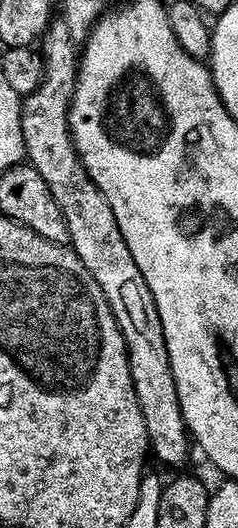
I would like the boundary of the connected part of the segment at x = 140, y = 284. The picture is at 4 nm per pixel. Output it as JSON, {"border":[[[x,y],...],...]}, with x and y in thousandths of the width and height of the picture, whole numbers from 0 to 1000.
{"border":[[[261,32],[231,34],[210,49],[193,55],[193,64],[168,76],[168,98],[176,108],[176,153],[126,180],[92,188],[92,227],[84,229],[84,244],[101,252],[101,282],[109,284],[109,301],[126,314],[151,320],[151,328],[168,328],[168,335],[185,335],[202,358],[218,366],[218,373],[235,373],[235,388],[252,388],[252,403],[269,403],[269,419],[286,426],[286,455],[290,466],[336,487],[336,494],[353,494],[353,502],[370,509],[370,517],[387,517],[387,525],[420,540],[420,547],[437,555],[437,563],[454,570],[454,578],[471,585],[471,593],[487,600],[487,616],[504,623],[504,631],[529,648],[529,667],[538,669],[538,691],[555,706],[555,725],[571,737],[571,756],[588,759],[588,778],[605,782],[605,805],[622,813],[622,828],[630,830],[630,850],[643,867],[664,867],[672,875],[702,877],[714,884],[748,884],[782,869],[782,860],[794,858],[798,847],[807,854],[807,833],[782,813],[782,799],[765,788],[756,775],[756,759],[739,752],[739,722],[723,714],[723,691],[706,684],[706,653],[689,646],[689,623],[672,616],[672,593],[655,585],[655,570],[639,563],[639,547],[622,547],[622,532],[605,532],[605,517],[588,517],[588,509],[571,502],[571,494],[555,487],[555,479],[538,479],[538,464],[521,456],[521,449],[496,432],[487,411],[471,403],[471,388],[454,388],[454,381],[437,373],[437,366],[420,366],[412,352],[387,343],[387,335],[353,320],[353,313],[328,295],[328,284],[311,280],[311,261],[294,250],[294,193],[311,182],[311,159],[328,155],[328,121],[336,117],[336,97],[311,81],[303,70],[286,63],[286,47]]]}

